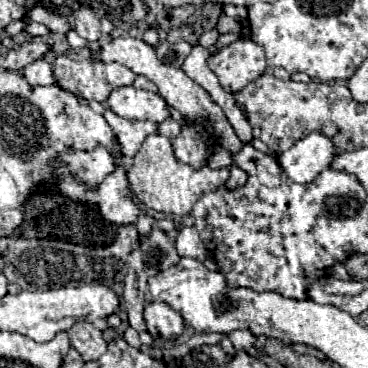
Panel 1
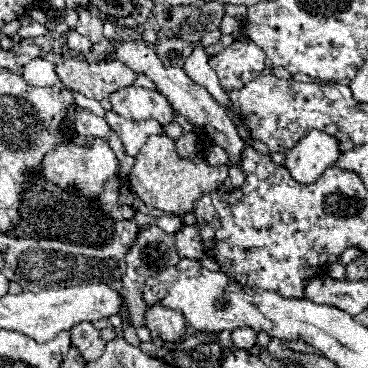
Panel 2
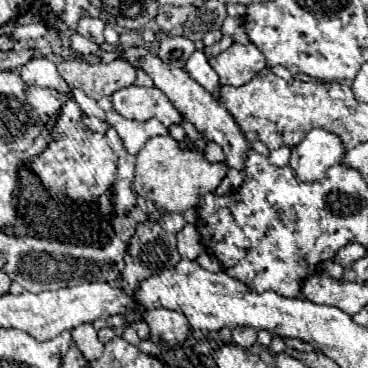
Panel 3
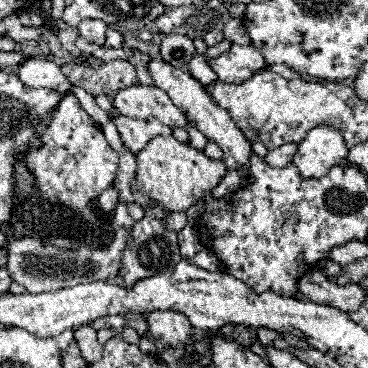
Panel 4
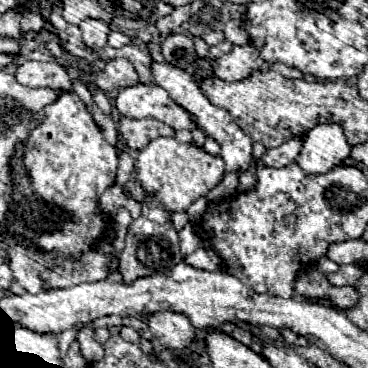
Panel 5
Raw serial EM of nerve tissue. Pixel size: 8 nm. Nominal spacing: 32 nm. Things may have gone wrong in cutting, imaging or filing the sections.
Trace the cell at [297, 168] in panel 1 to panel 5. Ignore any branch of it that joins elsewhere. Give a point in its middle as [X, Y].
[326, 147]

